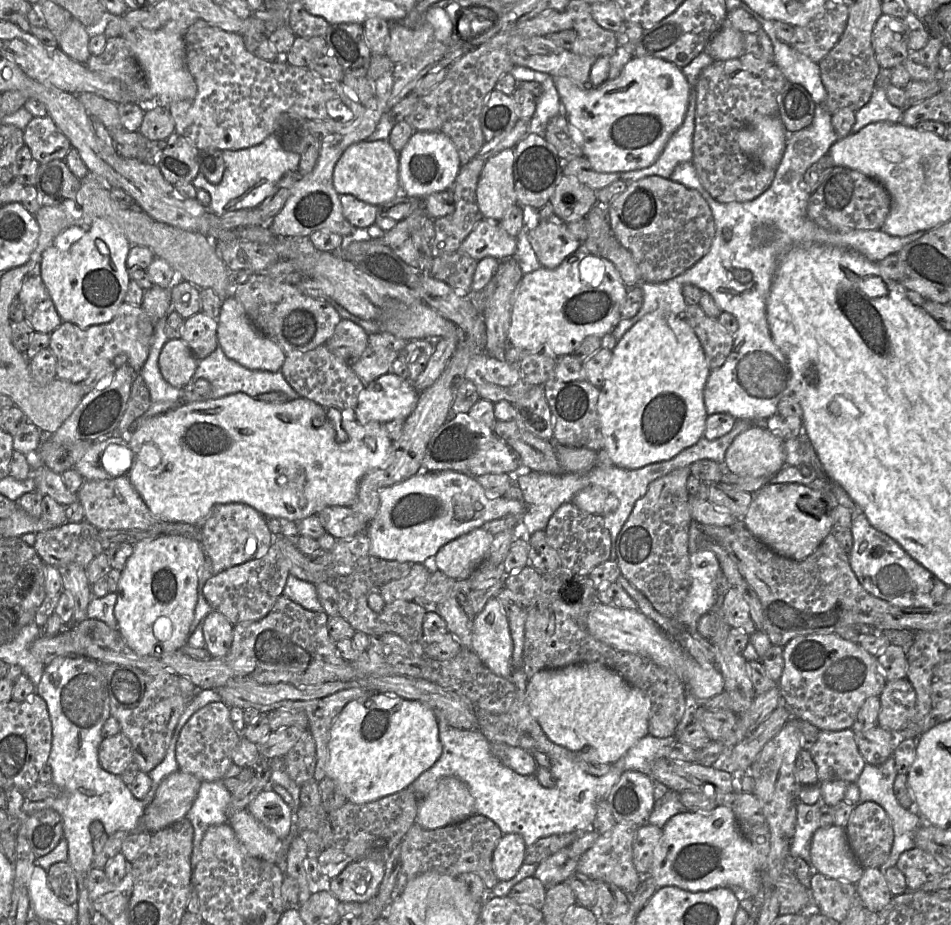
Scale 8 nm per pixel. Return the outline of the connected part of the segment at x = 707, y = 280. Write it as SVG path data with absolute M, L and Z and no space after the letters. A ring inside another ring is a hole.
M816 105L812 123L808 127L806 127L802 130L799 130L794 133L789 133L785 152L783 154L783 157L782 157L779 165L775 169L775 175L774 175L774 178L773 178L773 181L772 181L770 187L765 192L763 192L761 195L759 195L757 198L755 198L751 201L748 201L748 202L721 203L721 202L718 202L717 200L715 200L703 188L692 162L685 162L685 163L679 164L674 169L672 175L670 176L670 179L672 181L680 183L687 188L698 191L701 194L701 196L705 199L707 204L709 205L711 212L712 212L713 219L714 219L714 224L715 224L715 236L713 238L711 247L710 247L709 251L707 252L707 254L705 256L703 256L696 264L694 264L691 268L686 270L684 273L682 273L672 279L669 279L669 280L667 280L665 282L661 282L661 283L649 283L649 282L638 283L637 286L640 287L643 292L643 305L642 305L641 309L634 317L632 317L630 319L622 318L619 321L619 323L617 324L617 326L614 328L614 330L612 331L612 334L615 337L616 341L620 340L623 337L623 335L636 322L638 322L641 318L643 318L643 316L645 316L646 314L648 314L650 312L655 311L658 308L668 310L676 315L681 315L687 306L687 304L684 300L683 294L682 294L682 288L686 284L692 284L692 285L700 288L702 291L708 292L713 297L716 305L720 308L720 310L722 310L724 312L728 312L736 318L736 320L738 322L738 328L737 328L737 331L735 332L735 334L733 335L733 347L732 347L731 352L728 355L727 359L719 368L711 370L709 373L709 376L707 378L707 381L706 381L706 384L704 387L704 394L703 394L704 405L706 408L707 416L715 414L715 413L726 413L726 414L729 414L732 417L734 417L736 420L751 420L751 421L760 422L760 423L764 424L766 419L768 419L769 417L771 417L777 413L777 405L778 405L779 401L786 396L792 395L792 378L791 378L791 373L790 373L790 370L788 367L788 363L787 363L787 360L786 360L786 357L784 356L784 354L781 352L781 350L777 347L777 345L774 343L774 341L772 339L772 336L771 336L771 333L769 330L769 326L768 326L768 322L767 322L767 317L766 317L767 296L770 291L772 280L773 280L775 271L777 269L777 266L779 264L779 261L784 254L786 254L792 248L810 247L813 245L828 245L828 246L835 246L835 247L839 247L839 248L852 250L852 251L855 251L855 252L863 255L864 257L866 257L868 260L870 260L872 262L879 262L891 254L897 254L905 245L919 239L926 232L926 231L918 231L918 232L915 232L915 233L912 233L912 234L909 234L909 235L903 236L903 237L891 236L891 235L885 233L884 231L882 231L881 229L851 230L848 232L841 233L839 231L826 230L826 229L822 228L821 226L817 225L814 221L812 221L808 217L807 206L808 206L808 200L809 200L811 194L809 194L809 192L805 188L804 174L805 174L806 170L812 164L817 162L825 154L828 154L830 147L837 140L838 140L838 136L837 136L836 132L834 131L832 124L831 124L831 114L824 108L823 105ZM788 171L792 172L792 180L790 182L784 182L783 177L784 177L785 173ZM756 232L757 232L758 238L762 242L762 245L756 245Z

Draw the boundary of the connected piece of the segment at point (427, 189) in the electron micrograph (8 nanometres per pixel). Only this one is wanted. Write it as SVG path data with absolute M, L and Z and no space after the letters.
M415 131L399 152L399 158L402 193L421 200L432 193L451 188L462 166L454 143L440 132Z

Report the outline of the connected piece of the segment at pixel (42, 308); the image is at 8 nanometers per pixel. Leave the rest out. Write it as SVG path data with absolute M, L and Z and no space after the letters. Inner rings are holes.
M41 263L24 277L17 295L24 307L24 320L35 332L52 333L61 323L41 275Z

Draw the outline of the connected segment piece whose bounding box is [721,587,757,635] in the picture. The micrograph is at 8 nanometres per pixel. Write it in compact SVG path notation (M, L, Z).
M731 587L724 596L722 615L731 628L737 628L752 635L757 631L756 625L750 617L749 608L740 591Z

